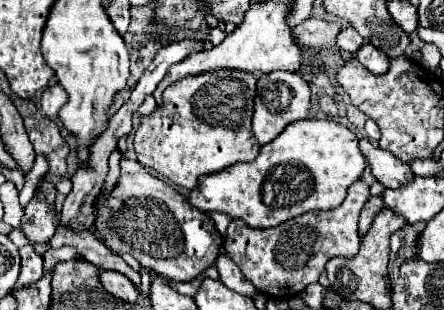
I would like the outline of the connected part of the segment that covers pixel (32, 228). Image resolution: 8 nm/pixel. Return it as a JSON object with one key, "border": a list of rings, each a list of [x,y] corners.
{"border":[[[44,179],[42,181],[42,191],[46,193],[44,201],[30,201],[30,205],[24,209],[24,219],[20,225],[20,231],[28,237],[28,241],[34,243],[50,243],[54,235],[54,215],[52,215],[52,205],[54,205],[54,195],[56,189]]]}

